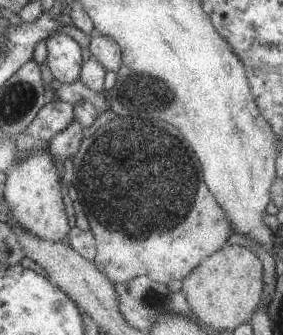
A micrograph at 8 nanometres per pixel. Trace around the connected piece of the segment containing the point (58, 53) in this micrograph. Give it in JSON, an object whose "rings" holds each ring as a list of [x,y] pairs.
{"rings":[[[55,33],[47,40],[47,64],[53,76],[62,83],[79,80],[81,50],[68,35]]]}

